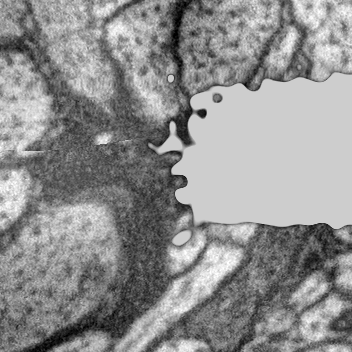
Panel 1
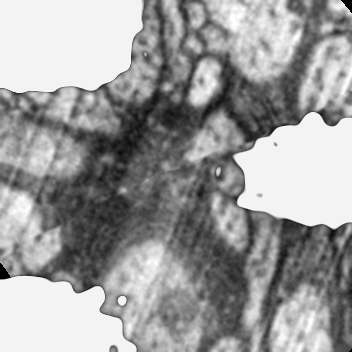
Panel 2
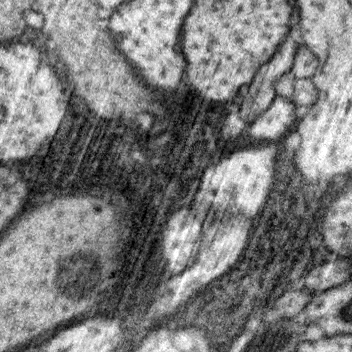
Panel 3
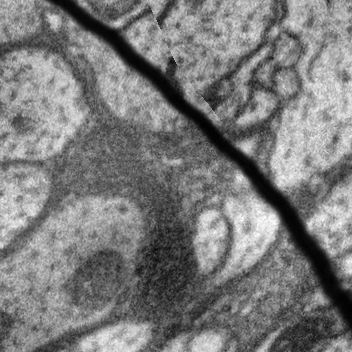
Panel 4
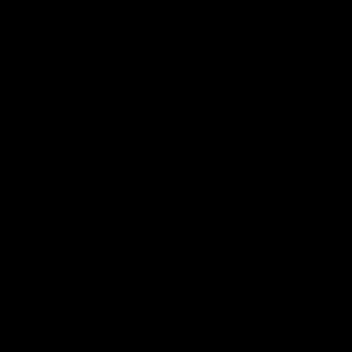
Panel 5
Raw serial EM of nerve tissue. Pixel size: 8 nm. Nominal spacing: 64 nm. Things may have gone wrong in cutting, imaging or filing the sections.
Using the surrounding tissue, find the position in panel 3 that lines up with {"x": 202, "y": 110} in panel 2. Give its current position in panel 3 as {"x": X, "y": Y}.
{"x": 250, "y": 145}

